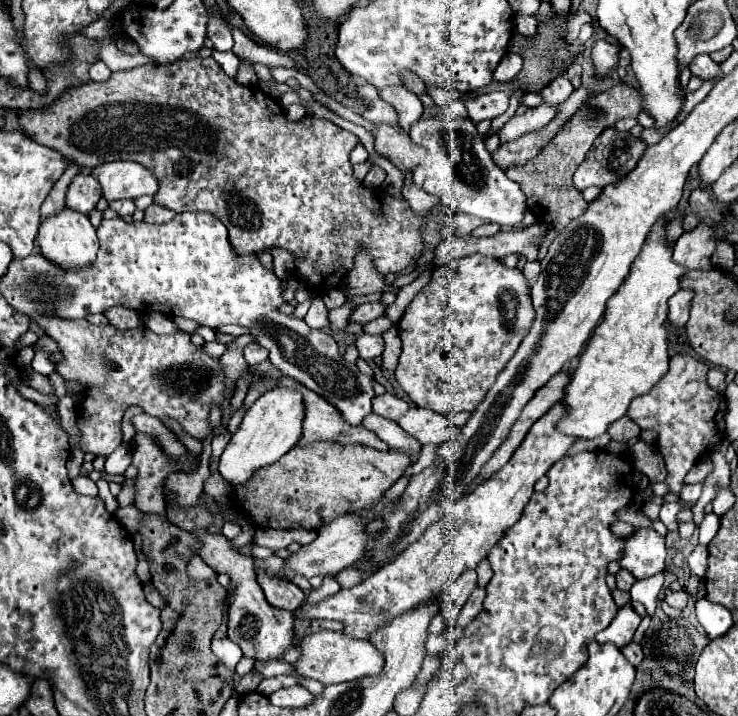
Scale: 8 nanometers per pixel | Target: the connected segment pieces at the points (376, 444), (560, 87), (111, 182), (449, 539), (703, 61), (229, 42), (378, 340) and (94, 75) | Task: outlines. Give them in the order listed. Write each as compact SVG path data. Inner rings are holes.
M284 376L278 386L294 386L302 390L304 394L304 404L306 404L306 418L304 418L304 430L300 444L308 444L314 440L332 440L340 444L366 444L378 450L390 450L386 442L382 442L372 430L366 430L362 424L360 426L350 426L348 422L342 422L342 414L338 414L338 408L330 402L326 402L322 396L316 392L304 388L296 380Z
M558 76L558 78L554 78L554 82L550 82L546 88L542 88L538 94L542 96L544 102L548 102L552 106L560 106L572 94L572 90L574 88L572 88L570 80L564 76Z
M110 162L92 170L108 202L158 192L158 178L138 162Z
M564 400L556 402L526 434L524 442L516 448L510 462L500 468L494 476L490 476L486 482L478 486L478 490L462 496L454 506L446 510L446 518L442 522L434 522L414 546L408 546L394 562L382 566L372 574L366 582L340 590L338 594L332 594L316 604L304 602L302 608L298 608L298 616L308 620L318 618L330 618L330 620L342 620L346 624L344 632L352 638L370 638L370 634L390 622L394 616L414 608L420 602L430 600L434 594L442 594L442 588L446 584L446 590L442 594L442 614L446 616L446 634L450 638L450 646L454 646L454 626L458 620L458 614L468 600L470 592L476 588L476 564L488 554L488 550L502 538L504 530L514 526L518 518L522 516L524 506L528 504L534 484L546 476L550 466L566 456L566 452L574 446L576 438L570 438L556 430L556 424L566 418L568 410Z
M700 54L698 58L694 58L694 62L690 62L690 72L694 76L700 76L704 80L710 80L710 78L716 78L718 72L720 72L720 66L708 56L708 54Z
M208 10L208 14L210 14L210 22L208 22L208 38L212 40L212 44L214 44L216 50L230 52L232 46L234 46L230 26L218 16L218 12Z
M360 334L356 338L356 348L358 348L362 360L374 360L384 352L384 338L382 336Z
M94 62L94 66L90 66L90 78L94 82L106 82L110 78L110 68L104 62Z

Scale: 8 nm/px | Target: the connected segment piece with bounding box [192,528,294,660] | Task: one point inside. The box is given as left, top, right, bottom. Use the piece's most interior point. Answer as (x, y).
(263, 632)

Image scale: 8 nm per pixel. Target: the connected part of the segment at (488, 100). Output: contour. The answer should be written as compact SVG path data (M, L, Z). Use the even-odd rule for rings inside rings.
M488 92L476 98L464 100L468 116L478 124L480 120L494 120L496 116L504 114L508 108L508 94L506 92Z

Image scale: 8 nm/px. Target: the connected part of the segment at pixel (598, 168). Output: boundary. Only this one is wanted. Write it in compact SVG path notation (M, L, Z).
M606 128L594 140L586 160L574 172L574 186L578 190L584 190L588 186L604 188L612 182L618 182L618 178L624 178L626 174L630 174L636 168L636 164L638 164L638 160L642 158L644 152L646 152L646 144L644 144L642 138L634 138L630 132L618 132L616 128Z

